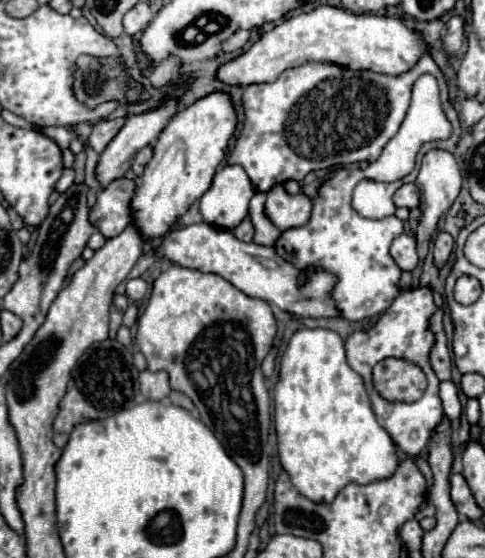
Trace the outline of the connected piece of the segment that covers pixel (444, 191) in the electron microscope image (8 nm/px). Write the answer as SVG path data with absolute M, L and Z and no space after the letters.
M430 150L424 154L422 158L422 166L420 166L420 172L418 172L418 178L416 178L416 186L420 190L420 218L418 218L418 230L416 230L416 240L418 240L418 254L420 254L420 264L412 270L412 276L414 276L414 284L412 286L418 286L418 276L422 272L422 260L428 252L428 246L430 246L430 240L436 232L436 224L440 220L440 216L454 204L456 196L460 194L460 186L462 186L462 174L460 174L460 168L454 160L454 156L450 152L444 152L444 150Z

